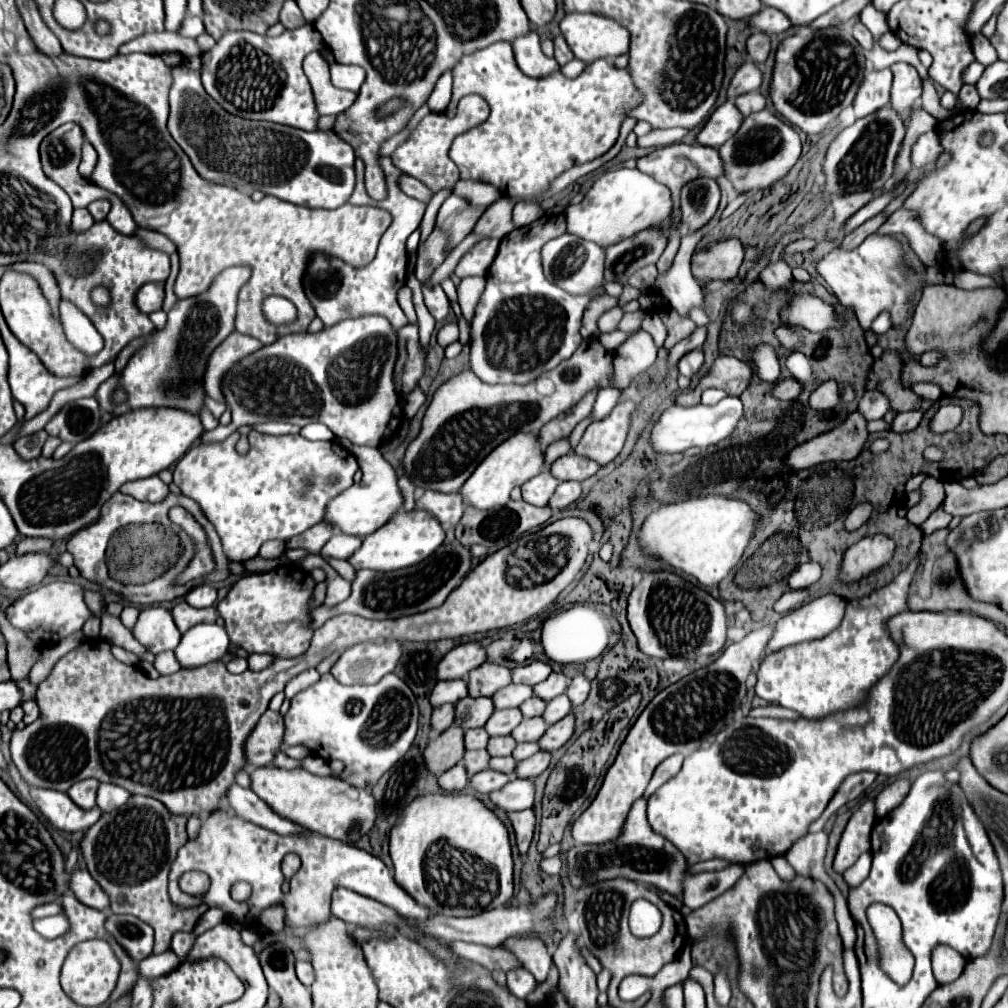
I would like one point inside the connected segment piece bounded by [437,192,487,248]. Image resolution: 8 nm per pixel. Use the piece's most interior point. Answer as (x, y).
(456, 215)

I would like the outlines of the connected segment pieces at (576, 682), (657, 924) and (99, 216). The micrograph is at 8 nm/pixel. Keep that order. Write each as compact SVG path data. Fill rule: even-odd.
M577 674L577 676L571 680L571 684L569 684L569 688L567 688L567 696L571 698L573 706L581 706L581 704L587 700L589 688L591 688L591 680L589 680L587 676L583 676L583 674Z
M635 900L631 906L629 928L635 936L653 936L661 928L661 912L647 900Z
M103 198L103 200L95 200L95 202L89 204L87 210L91 212L91 216L93 216L95 222L101 222L101 220L107 218L107 214L109 214L109 210L111 210L111 202L105 200L105 198Z

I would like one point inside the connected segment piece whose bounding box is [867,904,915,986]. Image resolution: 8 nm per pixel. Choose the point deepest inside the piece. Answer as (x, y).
(894, 958)

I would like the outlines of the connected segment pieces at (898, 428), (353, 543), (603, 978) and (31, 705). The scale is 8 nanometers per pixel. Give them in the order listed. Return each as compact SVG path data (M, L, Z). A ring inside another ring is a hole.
M923 410L917 412L899 412L893 420L893 432L909 432L919 426L923 420Z
M335 534L321 550L321 554L325 556L333 556L333 558L347 558L351 556L357 548L361 546L361 538L359 536L349 536L349 534Z
M603 968L599 974L597 974L597 986L599 986L599 1004L605 1006L607 1004L607 988L609 988L609 982L611 982L611 972L607 968Z
M27 700L27 702L23 702L21 708L25 710L25 718L23 718L25 724L31 724L31 722L35 722L35 720L39 718L39 706L37 706L35 700Z

